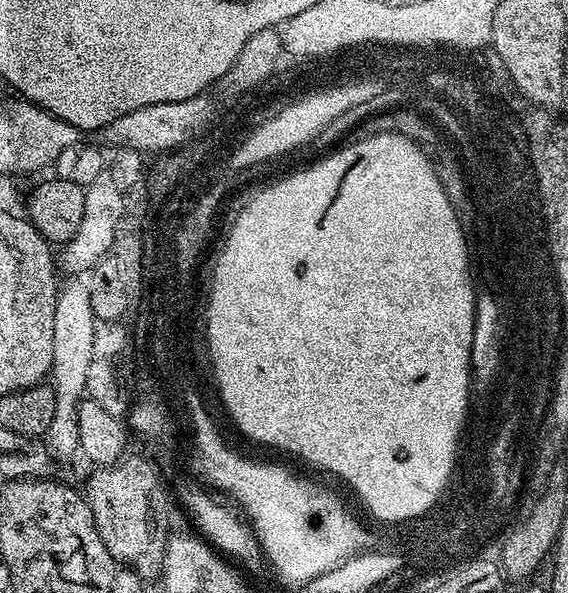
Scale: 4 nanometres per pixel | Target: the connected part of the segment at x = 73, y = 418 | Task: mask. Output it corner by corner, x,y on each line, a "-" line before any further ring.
82,280
72,281
68,286
61,288
56,294
56,306
54,307
54,359
50,384
56,393
56,406
54,407
54,419
50,419
50,427
46,434
46,444
53,458
77,456
80,448
80,436
78,435
78,411
81,401
86,397
86,371
90,371
90,359
94,351
94,331
98,322
94,319
94,311
90,301
90,291

